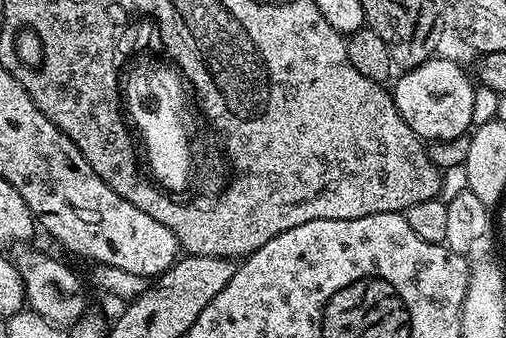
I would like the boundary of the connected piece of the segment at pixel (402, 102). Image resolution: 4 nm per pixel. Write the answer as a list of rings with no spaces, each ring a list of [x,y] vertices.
[[[432,57],[421,65],[406,68],[399,80],[394,80],[393,98],[397,113],[424,141],[461,137],[473,127],[473,97],[476,84],[451,59]]]

